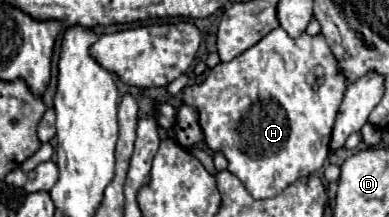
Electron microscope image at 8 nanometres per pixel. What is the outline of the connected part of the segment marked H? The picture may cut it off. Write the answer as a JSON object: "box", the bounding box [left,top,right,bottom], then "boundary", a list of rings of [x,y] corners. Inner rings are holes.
{"box":[182,28,346,198],"boundary":[[[282,28],[272,30],[264,40],[230,62],[214,66],[202,84],[186,86],[182,102],[196,108],[204,144],[228,160],[228,170],[242,180],[254,198],[278,196],[288,184],[310,176],[328,160],[330,132],[346,90],[346,80],[322,34],[290,38]]]}

